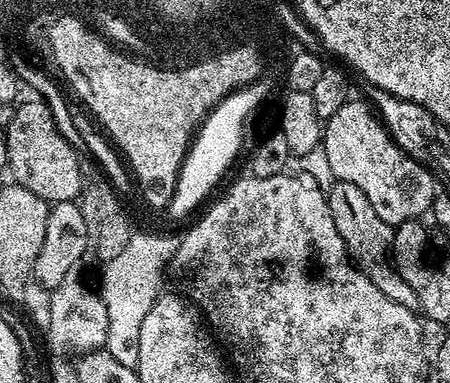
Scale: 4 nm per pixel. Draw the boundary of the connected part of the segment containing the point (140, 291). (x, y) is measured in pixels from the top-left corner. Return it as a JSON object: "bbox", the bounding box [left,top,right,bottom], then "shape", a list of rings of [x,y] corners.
{"bbox":[98,231,177,367],"shape":[[[139,231],[128,236],[130,241],[120,256],[103,264],[104,272],[100,275],[100,283],[98,282],[98,290],[108,314],[106,349],[119,363],[127,367],[136,366],[142,317],[146,317],[150,305],[154,305],[154,301],[161,294],[160,282],[164,275],[166,279],[166,268],[171,264],[177,244],[177,240],[168,235],[147,235],[146,232]]]}

